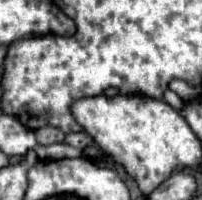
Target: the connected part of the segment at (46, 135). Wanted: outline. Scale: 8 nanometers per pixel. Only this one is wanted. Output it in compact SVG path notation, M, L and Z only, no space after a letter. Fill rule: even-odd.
M43 127L43 129L35 131L35 137L37 137L39 145L51 145L51 143L61 143L65 133L55 127Z

